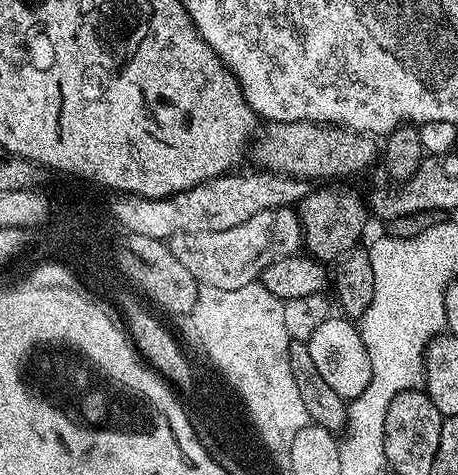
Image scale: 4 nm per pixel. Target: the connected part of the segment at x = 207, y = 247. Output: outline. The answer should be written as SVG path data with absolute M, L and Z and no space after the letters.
M295 207L271 208L254 214L242 226L230 226L230 230L213 232L183 232L167 241L168 249L190 270L197 285L218 290L238 290L238 286L255 284L274 262L290 258L301 251L304 243L304 228Z

